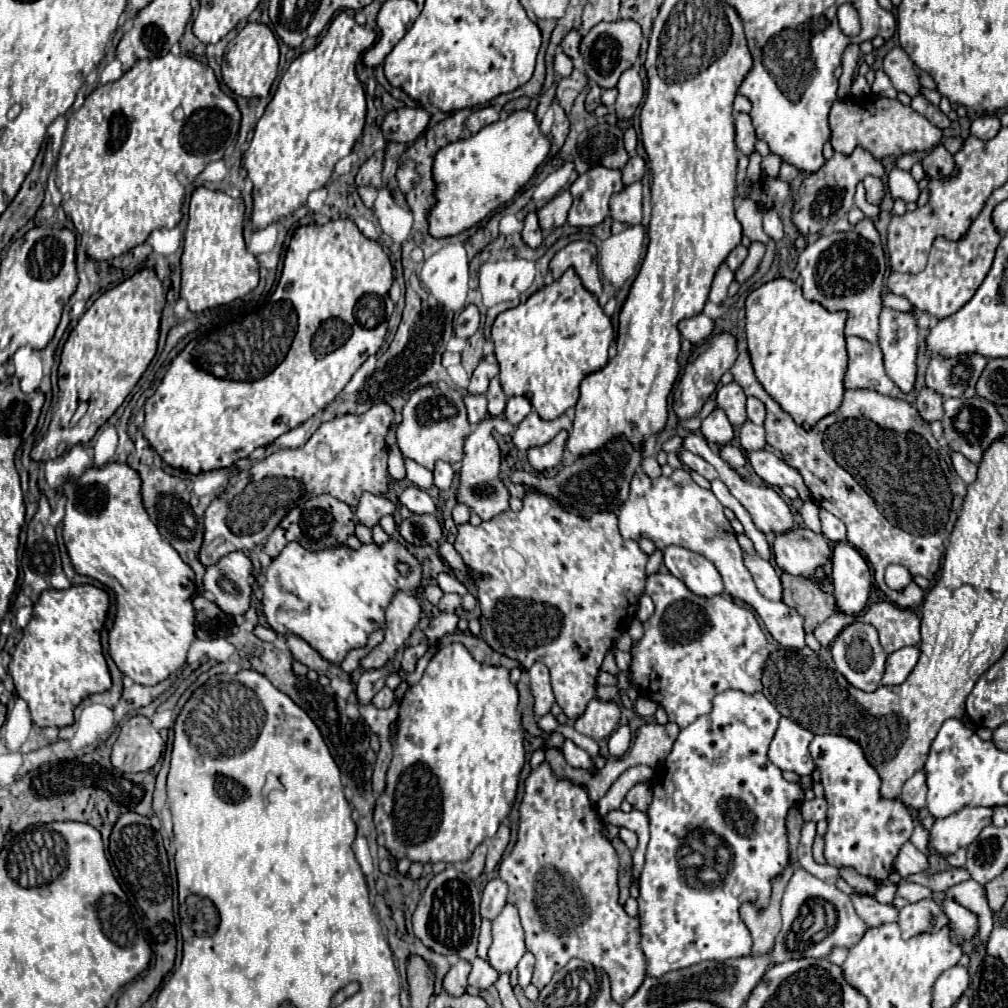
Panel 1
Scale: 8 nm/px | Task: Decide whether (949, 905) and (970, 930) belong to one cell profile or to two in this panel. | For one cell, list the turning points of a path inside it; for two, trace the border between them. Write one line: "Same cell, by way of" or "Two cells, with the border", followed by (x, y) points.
Same cell, by way of (960, 917)

